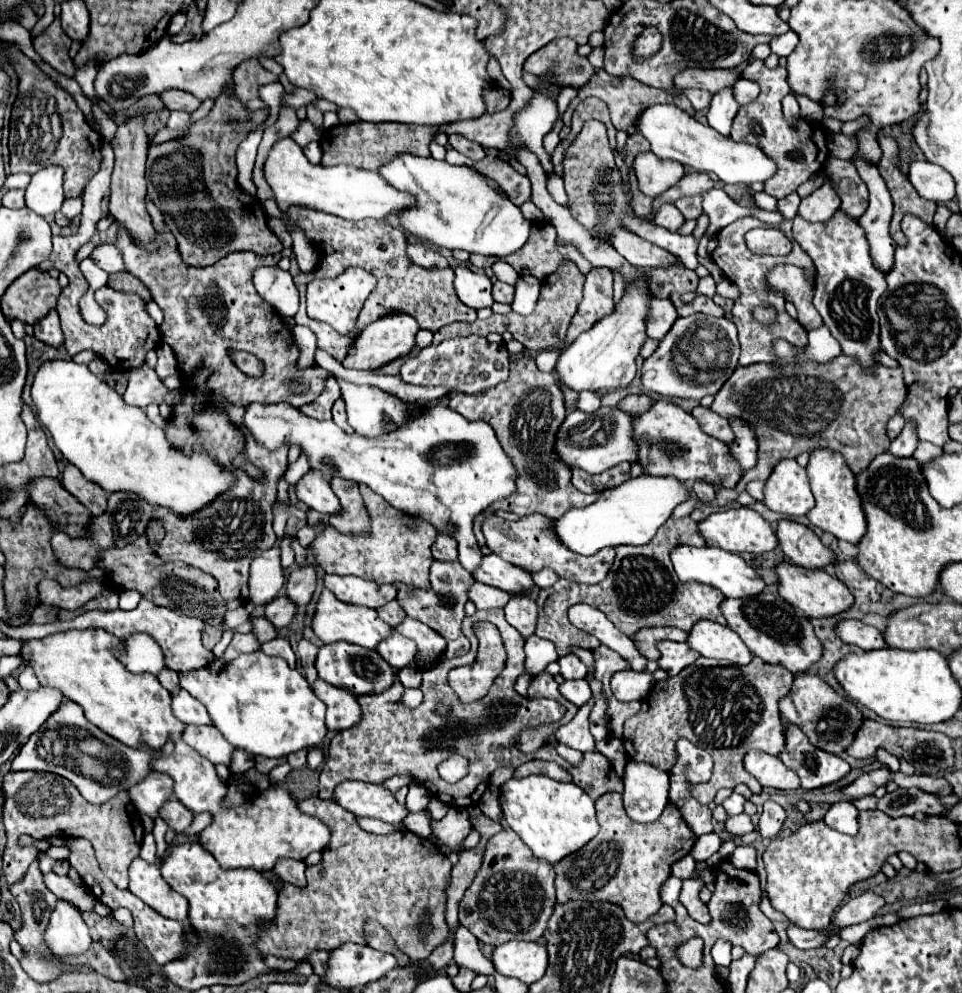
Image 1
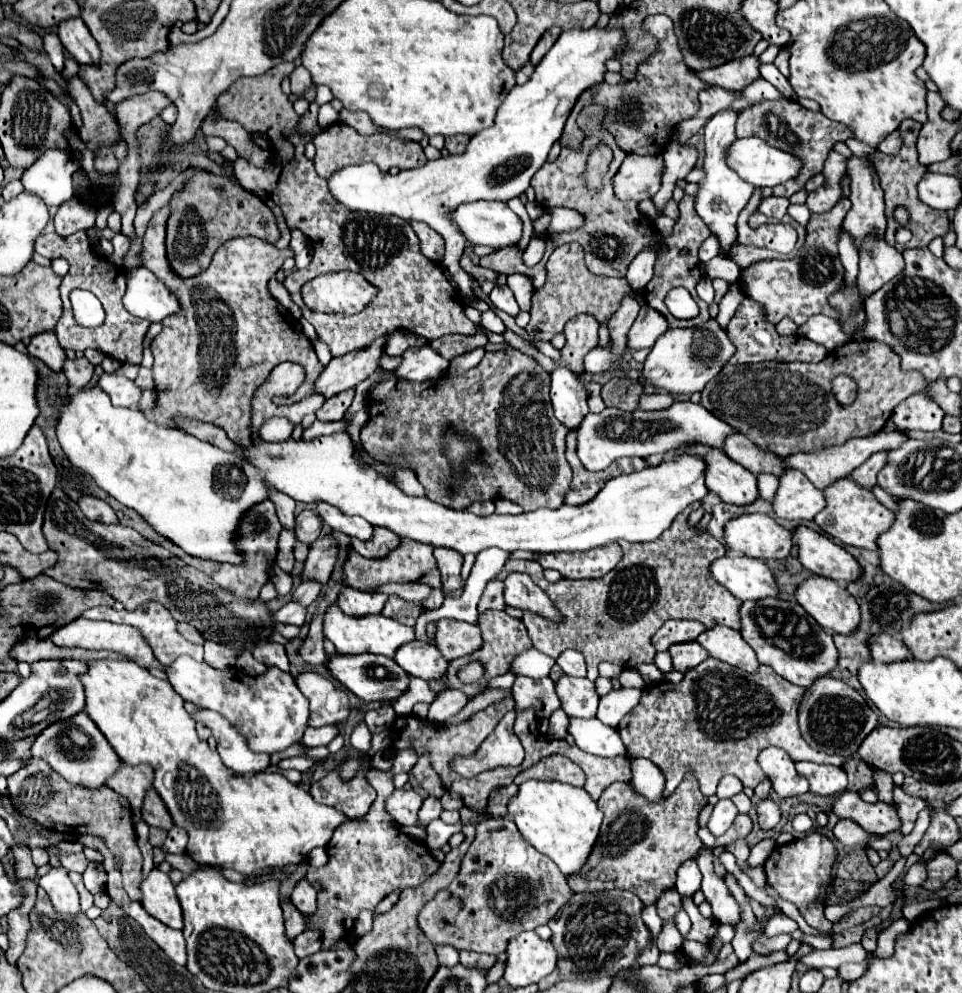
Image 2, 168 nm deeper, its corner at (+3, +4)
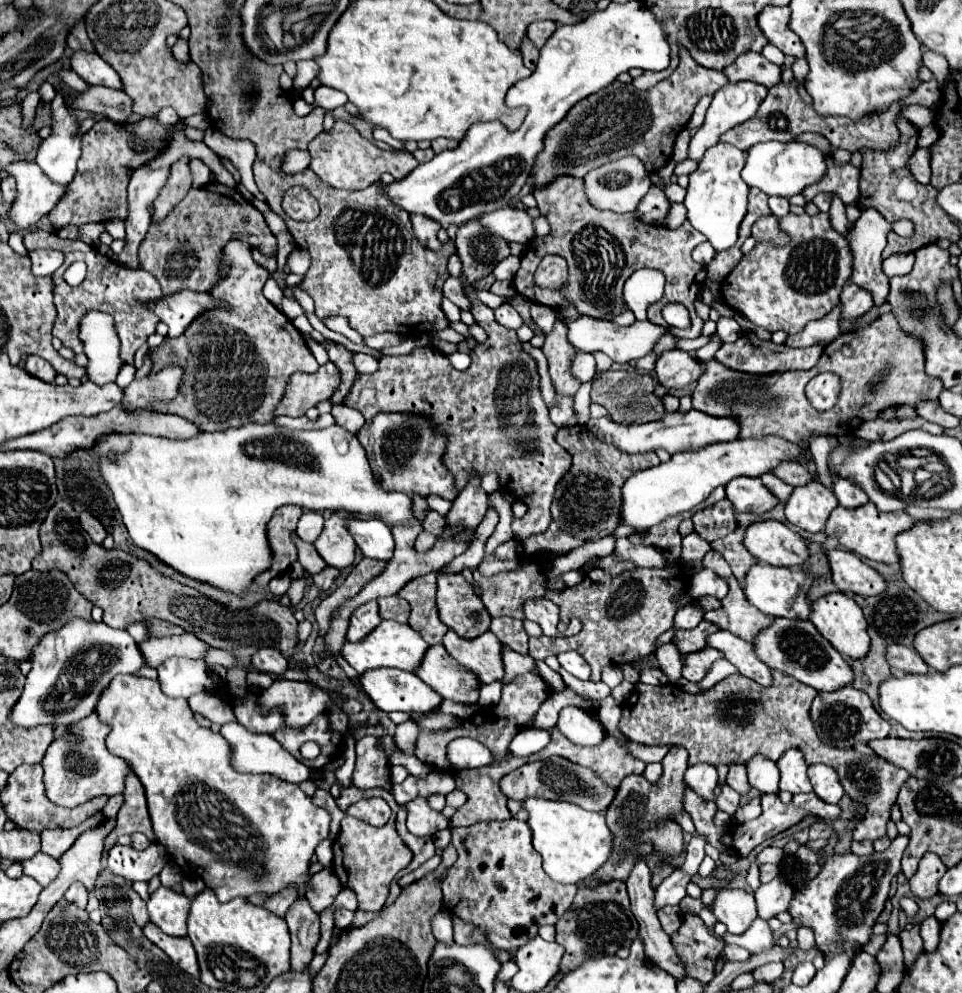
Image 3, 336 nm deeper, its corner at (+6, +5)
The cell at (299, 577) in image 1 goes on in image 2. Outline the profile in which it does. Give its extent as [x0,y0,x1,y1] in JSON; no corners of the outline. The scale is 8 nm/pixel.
[304,535,340,583]

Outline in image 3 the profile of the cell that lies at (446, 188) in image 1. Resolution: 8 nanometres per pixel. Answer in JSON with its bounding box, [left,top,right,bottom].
[477,206,535,244]

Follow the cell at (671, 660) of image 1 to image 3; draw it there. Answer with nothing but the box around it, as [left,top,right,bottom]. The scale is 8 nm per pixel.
[683,646,723,682]

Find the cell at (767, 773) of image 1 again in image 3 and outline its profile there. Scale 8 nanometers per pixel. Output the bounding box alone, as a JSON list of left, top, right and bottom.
[777,748,813,794]

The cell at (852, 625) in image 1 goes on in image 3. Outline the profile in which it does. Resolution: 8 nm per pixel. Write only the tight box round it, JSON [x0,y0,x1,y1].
[885,644,929,672]

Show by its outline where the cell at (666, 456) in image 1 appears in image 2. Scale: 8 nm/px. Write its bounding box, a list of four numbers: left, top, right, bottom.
[690,445,758,505]

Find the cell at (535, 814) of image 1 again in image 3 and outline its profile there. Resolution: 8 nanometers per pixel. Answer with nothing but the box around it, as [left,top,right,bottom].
[523,798,611,884]

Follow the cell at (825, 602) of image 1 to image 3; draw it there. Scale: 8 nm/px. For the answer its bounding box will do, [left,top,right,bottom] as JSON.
[809,592,869,658]

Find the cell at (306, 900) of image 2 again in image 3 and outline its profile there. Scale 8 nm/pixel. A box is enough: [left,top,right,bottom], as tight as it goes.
[285,896,319,970]

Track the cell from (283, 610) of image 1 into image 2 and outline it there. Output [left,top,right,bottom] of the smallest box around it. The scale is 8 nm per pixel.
[294,581,322,605]

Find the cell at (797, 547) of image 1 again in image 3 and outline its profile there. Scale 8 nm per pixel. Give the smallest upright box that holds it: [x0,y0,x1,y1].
[825,550,885,596]

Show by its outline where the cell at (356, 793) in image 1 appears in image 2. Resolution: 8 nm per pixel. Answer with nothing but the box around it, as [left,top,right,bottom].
[386,789,422,825]

